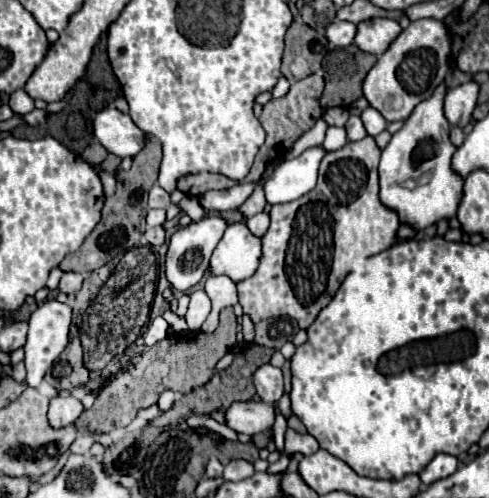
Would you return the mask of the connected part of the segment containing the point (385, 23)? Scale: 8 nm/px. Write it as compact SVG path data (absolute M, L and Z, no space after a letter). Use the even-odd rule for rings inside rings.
M369 18L357 24L357 34L355 34L355 44L363 52L371 52L375 56L381 56L389 44L399 36L403 28L399 26L397 20L391 18Z

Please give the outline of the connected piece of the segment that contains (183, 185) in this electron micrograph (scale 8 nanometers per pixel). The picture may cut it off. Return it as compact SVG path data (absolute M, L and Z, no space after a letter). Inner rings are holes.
M195 174L195 176L183 176L179 180L179 190L183 190L189 196L203 196L207 190L231 188L233 184L237 182L229 180L223 174Z

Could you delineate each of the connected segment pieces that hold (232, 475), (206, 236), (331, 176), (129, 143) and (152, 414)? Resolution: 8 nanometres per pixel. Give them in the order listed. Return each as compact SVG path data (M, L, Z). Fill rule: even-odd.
M231 460L231 462L225 466L223 478L225 478L225 480L231 480L231 482L237 482L237 480L249 478L251 474L255 474L255 468L253 468L251 462L247 462L247 460Z
M205 216L199 222L191 222L189 226L179 228L171 236L167 258L165 258L165 276L173 290L187 292L187 288L193 288L203 278L203 274L209 266L211 252L215 250L217 242L221 240L225 228L227 228L227 222L221 216Z
M373 136L347 142L343 148L323 156L319 180L311 192L295 202L271 208L271 226L261 238L263 258L259 270L251 278L237 282L239 304L253 322L289 316L299 322L299 328L307 330L321 308L331 302L357 260L379 254L395 244L399 216L379 200L379 158L381 148ZM325 208L333 242L325 242Z
M113 106L97 110L93 118L93 134L111 154L121 158L135 156L141 150L141 140L145 138L143 130L133 124L131 116Z
M156 403L149 408L140 410L133 422L138 426L143 427L151 422L154 418L158 417L160 413L161 411Z

